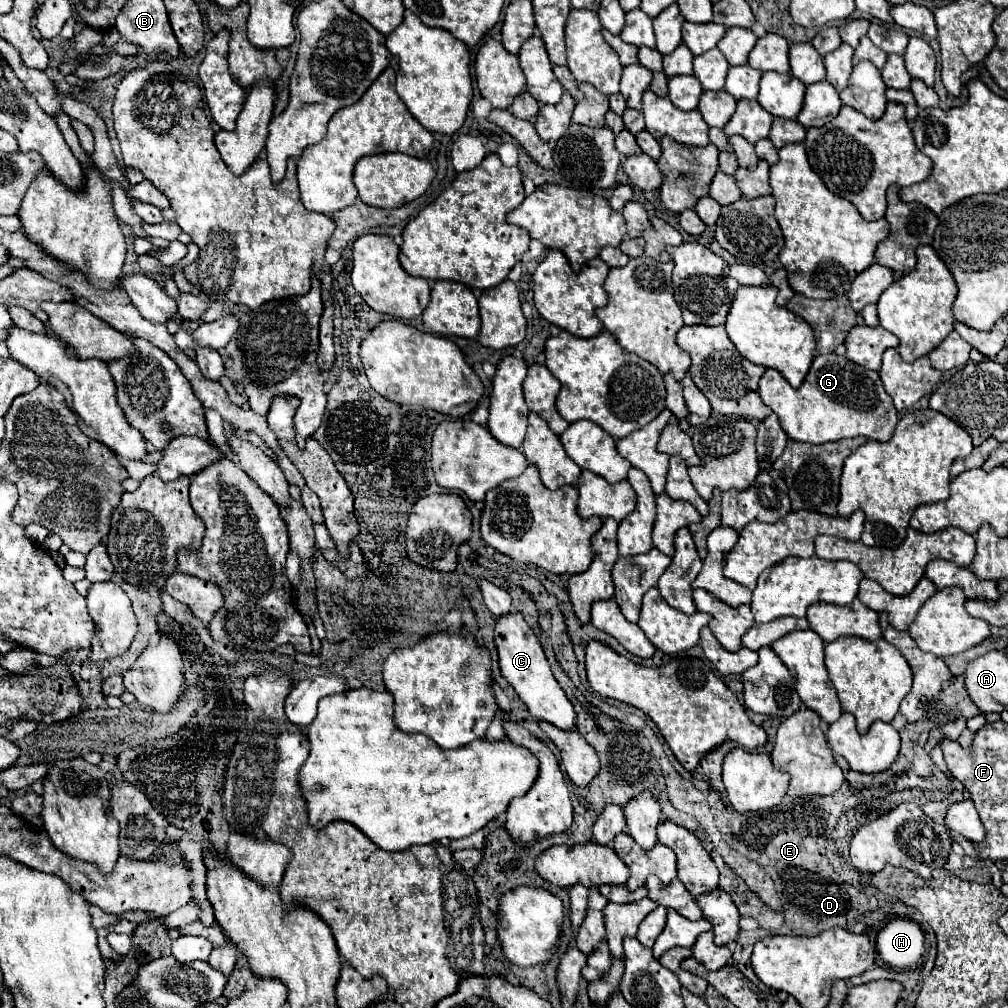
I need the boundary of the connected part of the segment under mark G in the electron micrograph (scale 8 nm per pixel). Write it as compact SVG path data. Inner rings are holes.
M836 353L816 355L798 389L792 389L776 369L766 369L758 383L758 395L778 415L790 439L812 445L858 435L884 443L892 437L892 429L898 423L898 411L892 397L884 391L880 375Z

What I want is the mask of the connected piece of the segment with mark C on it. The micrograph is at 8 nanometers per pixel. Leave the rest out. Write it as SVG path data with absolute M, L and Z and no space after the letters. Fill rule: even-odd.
M506 613L504 617L496 619L494 625L494 643L498 649L498 659L500 659L500 673L502 677L514 687L518 697L524 701L528 707L530 715L536 721L548 721L556 725L562 731L570 731L576 725L576 713L572 709L572 703L564 695L562 687L554 679L550 665L546 661L546 655L542 651L542 645L538 643L534 631L528 627L524 621L522 613Z

